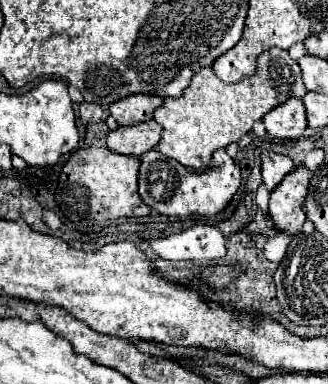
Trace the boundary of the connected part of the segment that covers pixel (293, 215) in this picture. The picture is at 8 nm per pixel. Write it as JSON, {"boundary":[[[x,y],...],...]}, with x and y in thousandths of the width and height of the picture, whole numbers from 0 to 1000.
{"boundary":[[[902,432],[866,469],[823,500],[823,563],[860,604],[909,609],[933,557],[921,552],[921,526],[945,490],[951,443],[939,432]]]}

